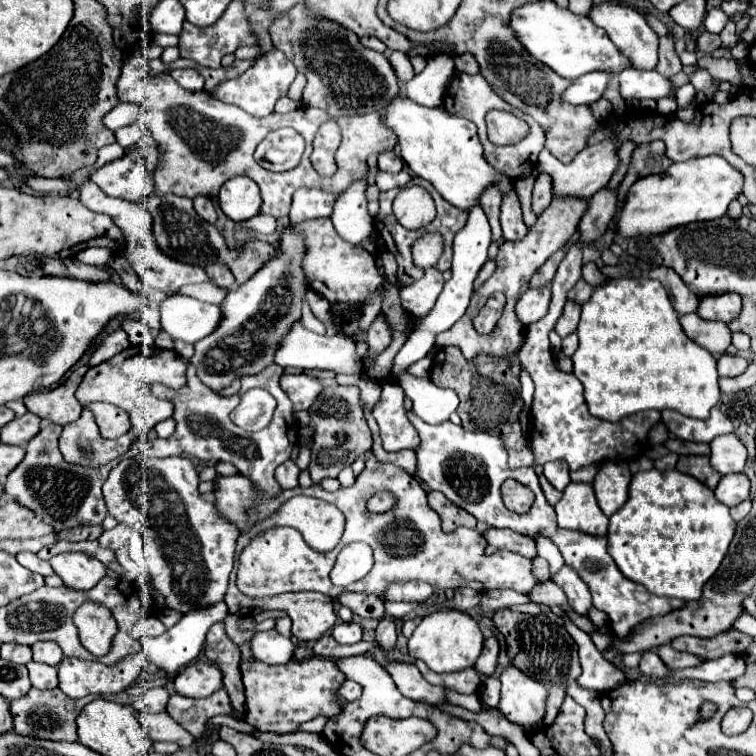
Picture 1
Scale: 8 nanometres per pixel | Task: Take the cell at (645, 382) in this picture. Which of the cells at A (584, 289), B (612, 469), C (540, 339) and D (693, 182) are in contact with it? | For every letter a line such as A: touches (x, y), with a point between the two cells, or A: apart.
A: touches (590, 297)
B: apart
C: touches (601, 417)
D: apart

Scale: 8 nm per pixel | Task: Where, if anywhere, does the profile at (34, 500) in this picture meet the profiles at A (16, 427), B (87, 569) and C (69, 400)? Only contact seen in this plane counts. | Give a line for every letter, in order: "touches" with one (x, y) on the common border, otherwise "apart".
A: touches (35, 435)
B: apart
C: touches (53, 422)

